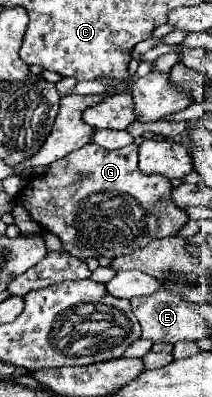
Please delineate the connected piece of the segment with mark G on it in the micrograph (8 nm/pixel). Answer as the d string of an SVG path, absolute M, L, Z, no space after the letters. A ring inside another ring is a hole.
M88 144L68 154L68 158L50 164L44 176L30 180L18 194L18 204L22 204L32 220L46 232L62 240L64 252L86 260L132 254L152 240L178 234L190 218L184 208L172 202L170 194L172 182L168 178L140 174L136 144L120 150L104 150L96 144ZM68 188L74 188L70 190L72 196L66 192Z

